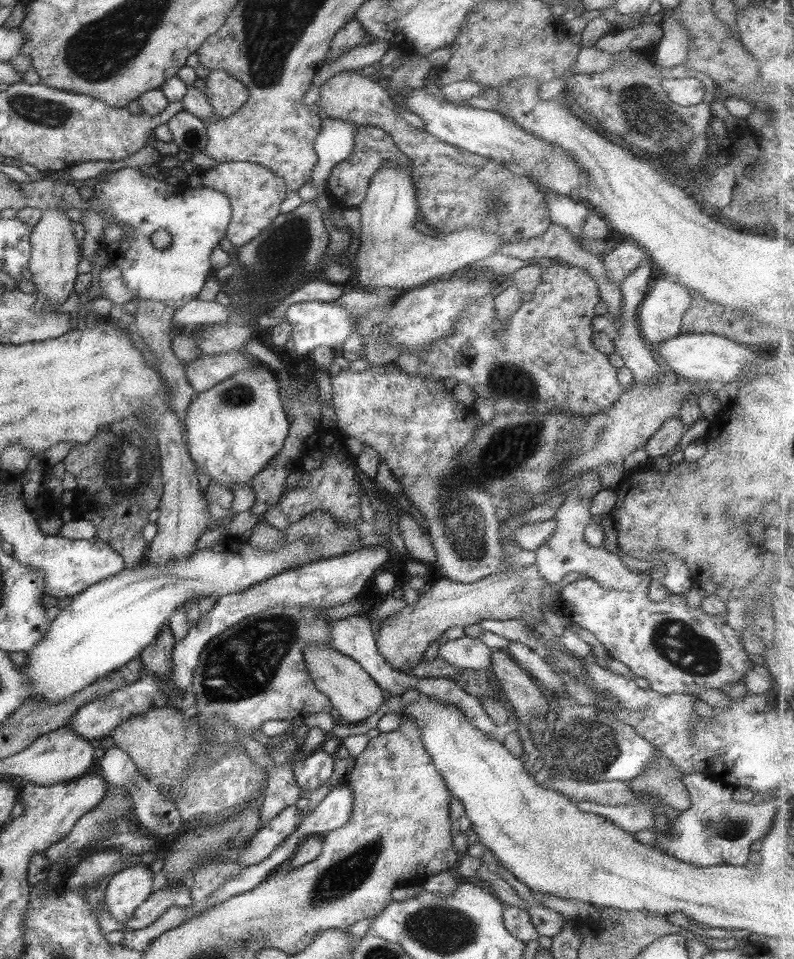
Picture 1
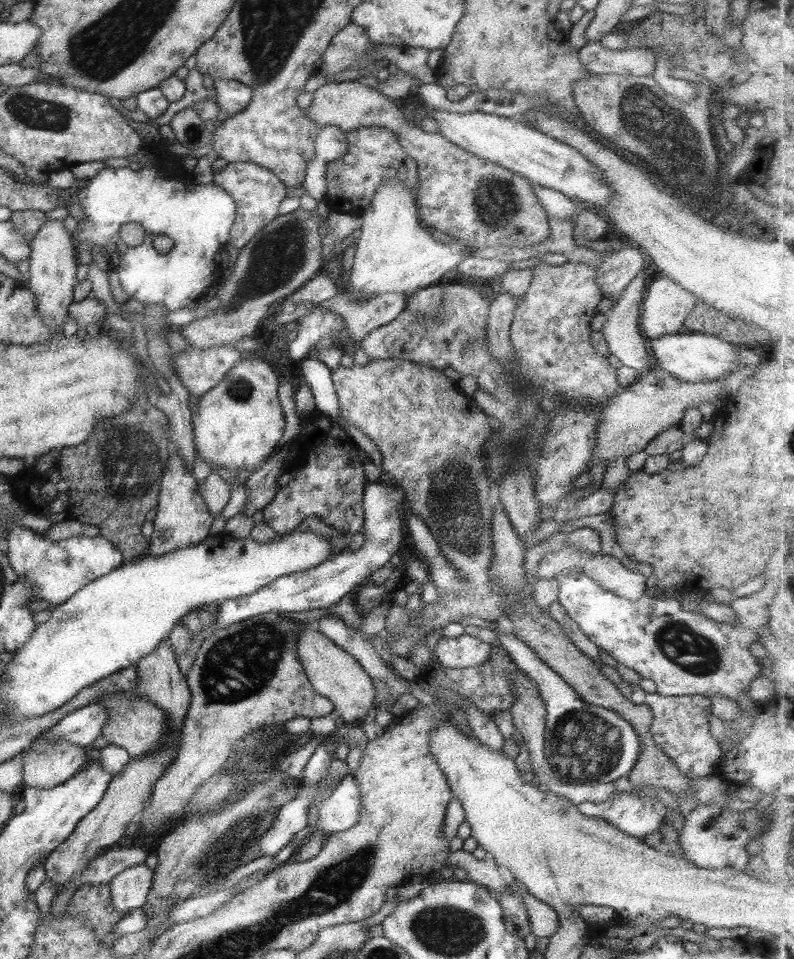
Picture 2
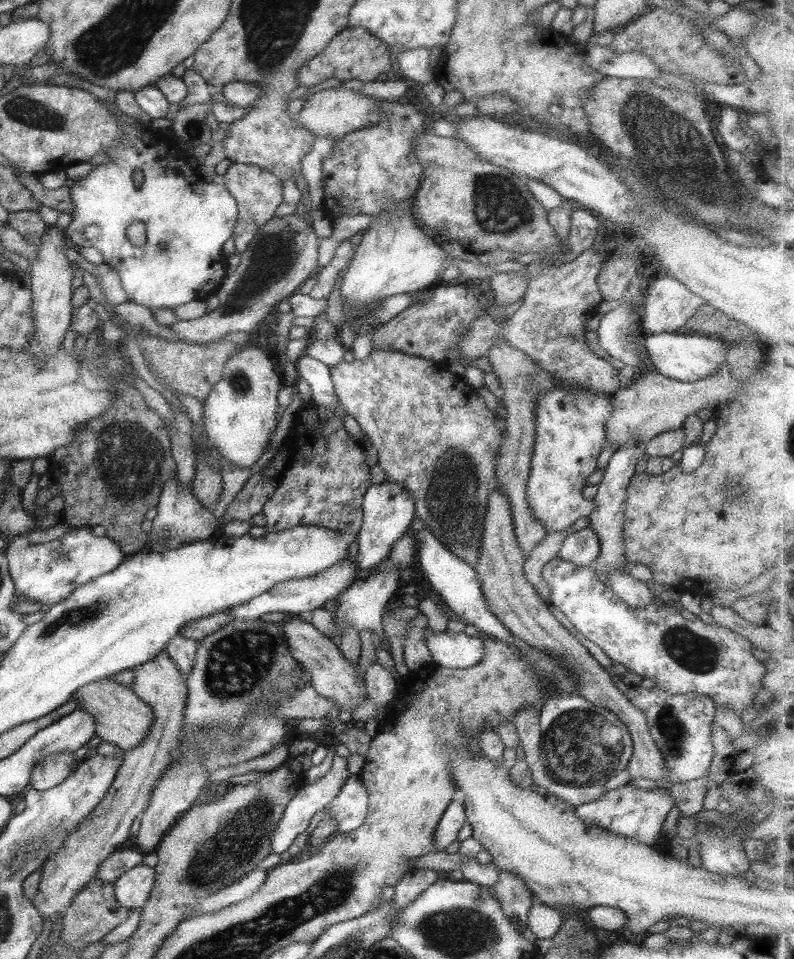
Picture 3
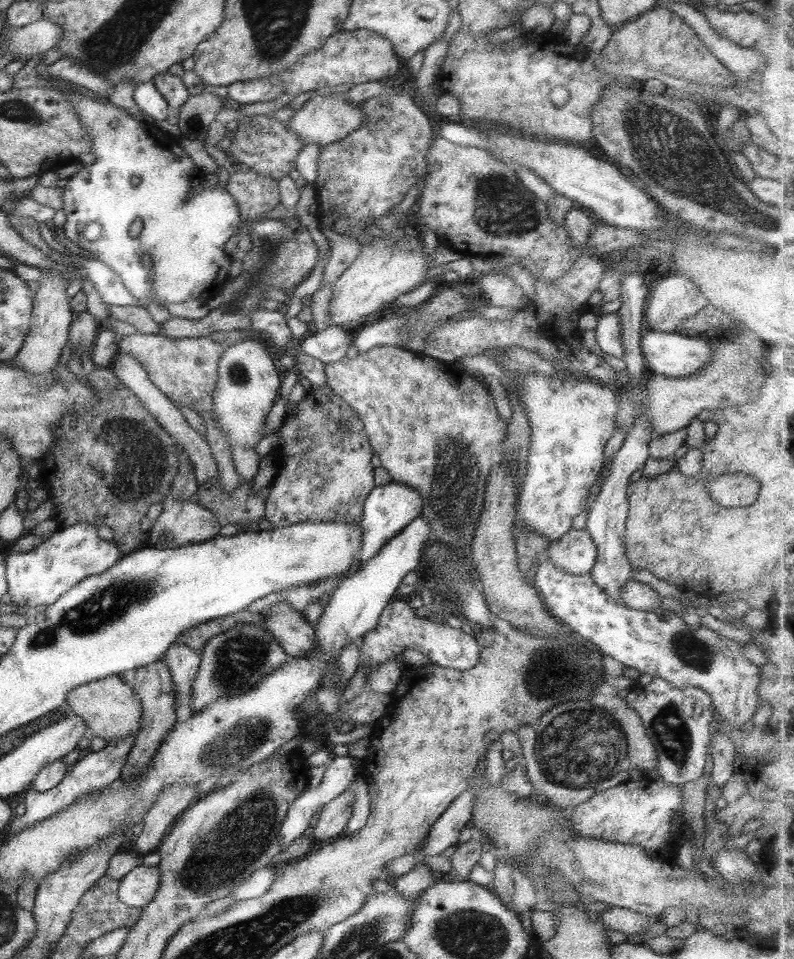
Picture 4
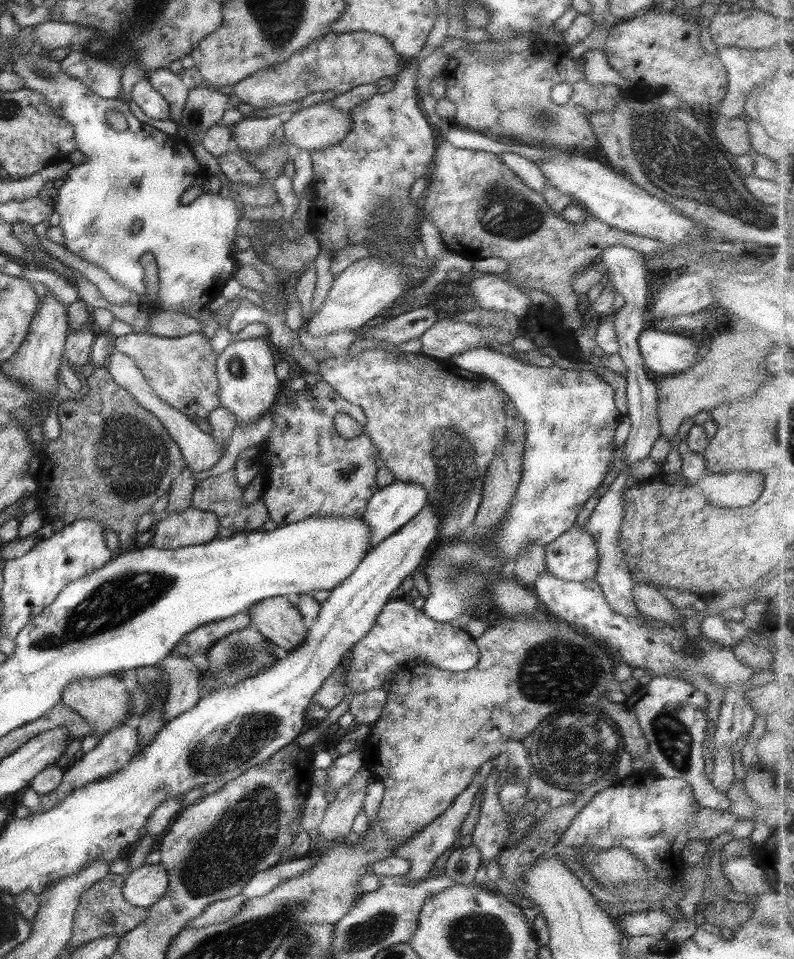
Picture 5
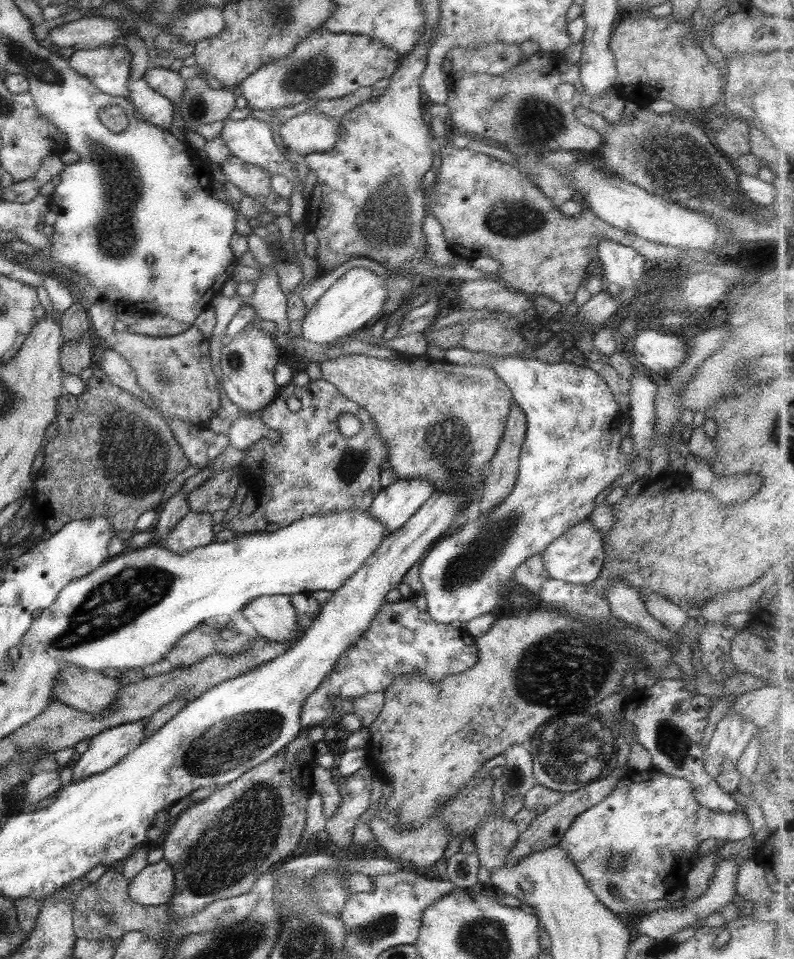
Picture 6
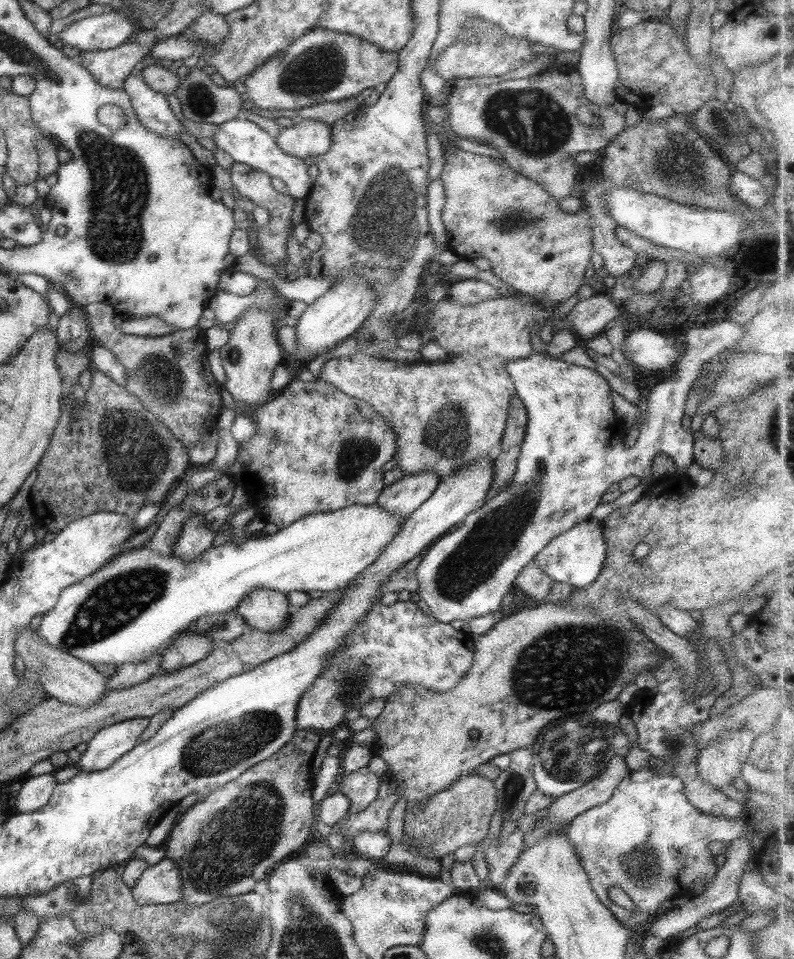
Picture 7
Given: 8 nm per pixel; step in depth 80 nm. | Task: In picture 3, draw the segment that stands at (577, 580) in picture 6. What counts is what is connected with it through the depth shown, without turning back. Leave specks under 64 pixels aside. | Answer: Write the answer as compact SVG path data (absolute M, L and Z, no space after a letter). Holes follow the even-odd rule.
M585 527L564 537L556 558L570 562L574 566L589 567L597 558L599 549L599 541L595 533L589 527Z

